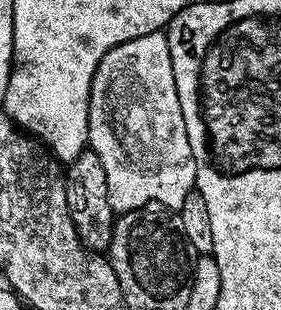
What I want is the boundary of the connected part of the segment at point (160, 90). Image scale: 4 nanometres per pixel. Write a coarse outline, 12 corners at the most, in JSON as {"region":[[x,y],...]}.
{"region":[[164,31],[106,53],[88,147],[113,212],[179,209],[196,162]]}

